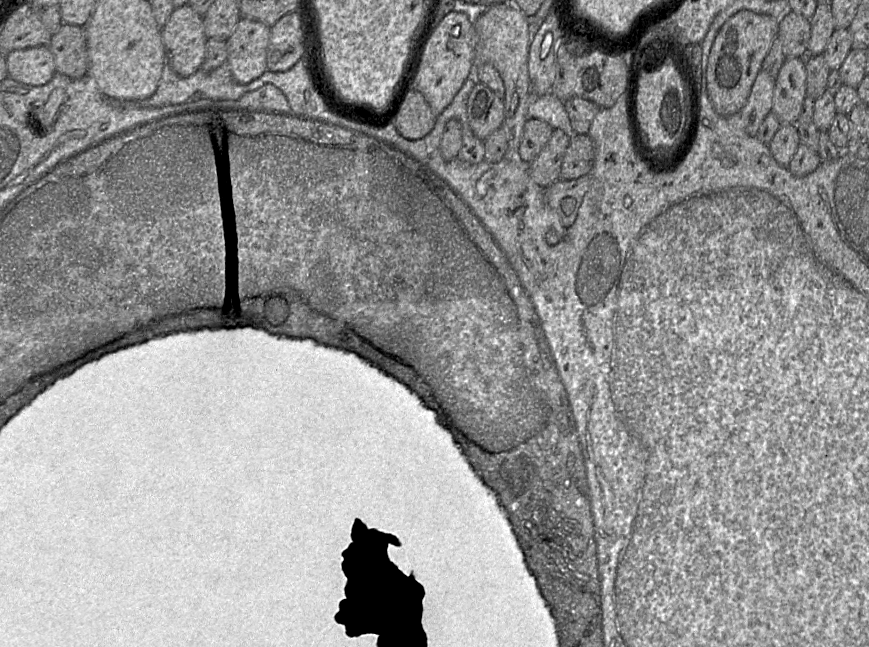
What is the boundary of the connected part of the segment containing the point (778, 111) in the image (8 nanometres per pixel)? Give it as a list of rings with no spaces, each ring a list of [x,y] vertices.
[[[785,58],[775,79],[772,112],[781,123],[797,124],[805,97],[805,58]]]

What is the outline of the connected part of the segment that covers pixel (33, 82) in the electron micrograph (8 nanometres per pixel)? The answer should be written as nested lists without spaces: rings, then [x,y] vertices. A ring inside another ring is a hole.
[[[47,45],[14,50],[6,55],[6,64],[9,77],[30,86],[45,85],[56,73]]]

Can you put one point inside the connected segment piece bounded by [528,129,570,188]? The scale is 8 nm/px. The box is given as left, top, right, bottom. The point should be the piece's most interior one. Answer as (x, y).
(544, 170)

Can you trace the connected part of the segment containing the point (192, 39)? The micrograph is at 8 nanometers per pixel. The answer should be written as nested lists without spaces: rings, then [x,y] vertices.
[[[188,4],[175,8],[162,28],[166,64],[186,78],[201,69],[205,58],[207,36],[203,17]]]

